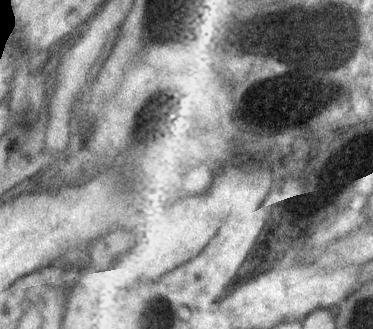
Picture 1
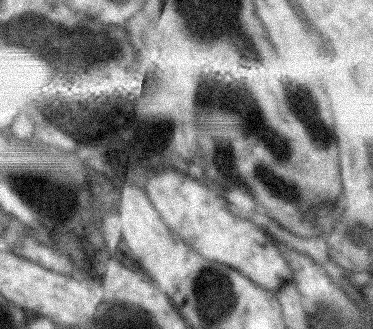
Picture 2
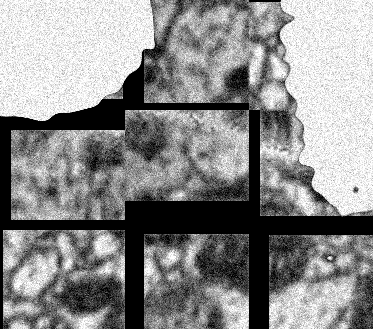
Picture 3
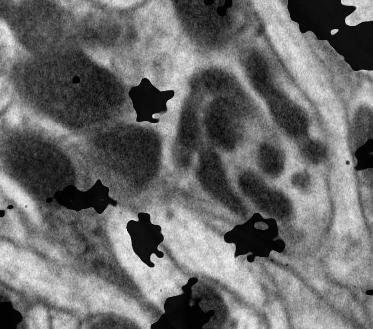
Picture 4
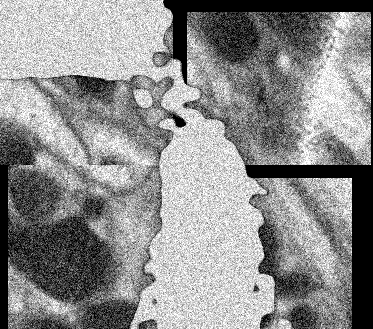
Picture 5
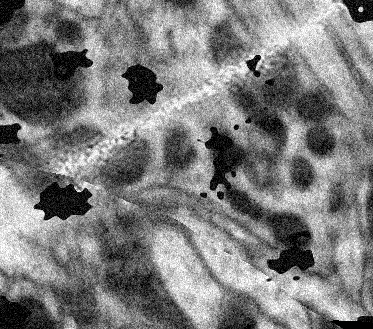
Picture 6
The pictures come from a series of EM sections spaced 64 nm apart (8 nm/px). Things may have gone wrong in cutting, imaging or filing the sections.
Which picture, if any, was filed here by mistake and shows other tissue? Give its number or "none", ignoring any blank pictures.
3

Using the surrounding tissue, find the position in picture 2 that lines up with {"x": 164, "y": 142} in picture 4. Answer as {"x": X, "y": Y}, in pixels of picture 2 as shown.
{"x": 177, "y": 128}

